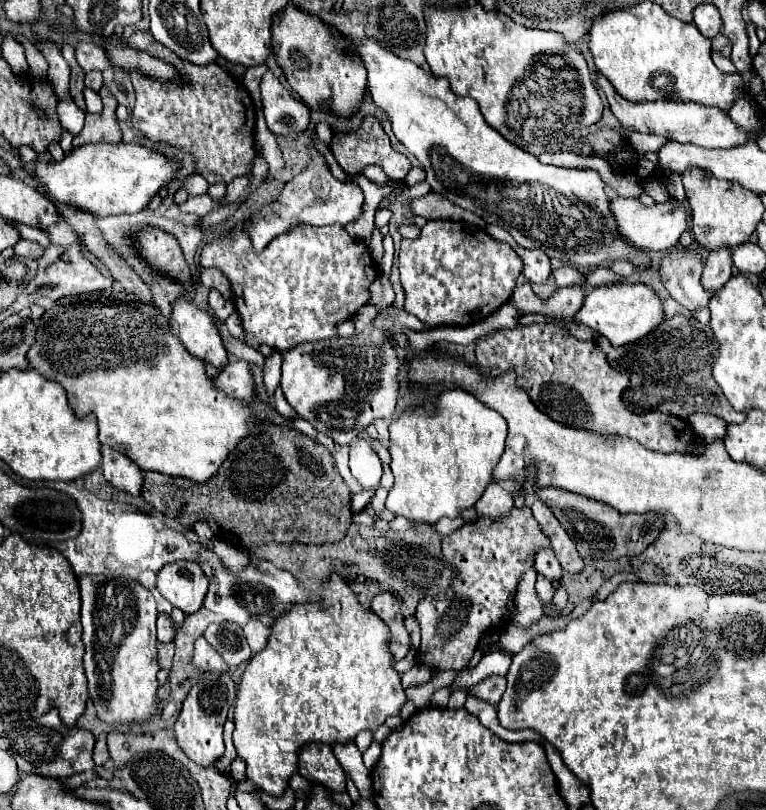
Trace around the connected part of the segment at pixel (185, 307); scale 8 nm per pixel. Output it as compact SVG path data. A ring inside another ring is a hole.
M180 296L172 302L172 320L178 326L178 336L186 350L204 360L206 364L214 364L216 368L224 368L228 362L228 352L222 344L218 326L212 316L200 310L192 300Z

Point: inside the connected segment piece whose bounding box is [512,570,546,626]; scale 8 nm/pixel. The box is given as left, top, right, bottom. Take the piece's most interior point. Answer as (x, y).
(529, 608)

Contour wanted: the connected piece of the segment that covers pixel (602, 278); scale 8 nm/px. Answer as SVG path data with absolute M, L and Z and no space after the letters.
M602 266L590 270L584 276L584 280L586 280L586 286L592 286L592 288L598 284L606 284L606 282L620 282L620 278L614 272L610 272L608 268L602 268Z

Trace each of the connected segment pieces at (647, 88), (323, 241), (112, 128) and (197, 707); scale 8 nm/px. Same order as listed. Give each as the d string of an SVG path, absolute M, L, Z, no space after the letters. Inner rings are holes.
M640 2L638 6L596 18L590 28L590 52L596 68L630 102L670 98L730 110L736 98L744 94L742 78L718 70L712 62L710 40L694 24L672 18L652 2Z
M306 224L292 226L292 230L276 236L262 252L256 252L252 248L250 236L244 228L230 228L214 236L200 250L200 264L208 268L216 266L228 276L232 284L236 312L244 326L244 340L254 348L258 348L258 344L268 344L280 352L286 352L304 342L318 342L338 336L338 324L352 318L354 312L364 306L364 302L368 302L368 288L380 274L368 246L362 240L354 240L352 236L348 236L342 224L320 228Z
M102 86L100 92L102 102L104 102L104 110L100 114L86 114L86 124L82 128L82 132L74 138L74 148L82 146L82 144L94 144L94 142L120 142L122 140L122 132L116 120L116 98L114 94Z
M202 672L198 682L186 694L178 720L174 724L176 740L180 748L202 766L214 764L224 754L224 740L222 740L222 726L228 714L228 702L236 698L236 684L232 682L230 672Z

